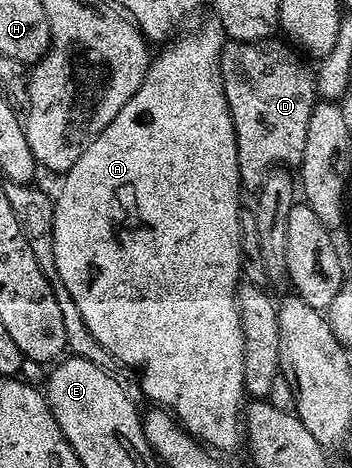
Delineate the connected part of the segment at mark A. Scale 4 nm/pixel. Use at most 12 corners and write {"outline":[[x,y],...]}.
{"outline":[[213,16],[61,175],[88,332],[244,442],[238,145]]}

